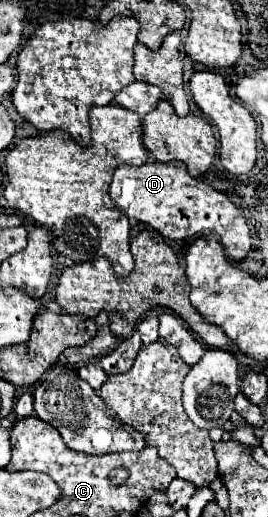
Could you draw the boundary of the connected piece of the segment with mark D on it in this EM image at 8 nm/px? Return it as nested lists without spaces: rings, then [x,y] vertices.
[[[147,162],[143,166],[117,166],[111,182],[111,200],[125,216],[149,224],[169,240],[185,240],[197,234],[215,232],[221,238],[227,256],[235,262],[247,258],[251,250],[249,226],[237,206],[225,194],[189,176],[183,162]]]

